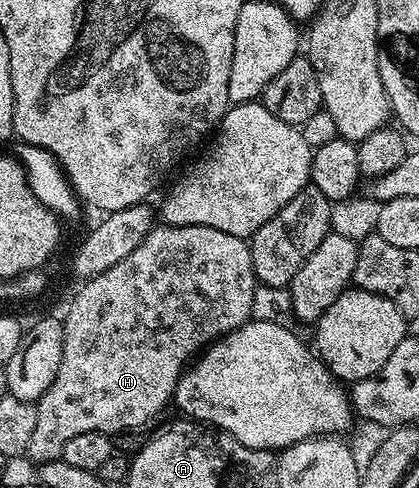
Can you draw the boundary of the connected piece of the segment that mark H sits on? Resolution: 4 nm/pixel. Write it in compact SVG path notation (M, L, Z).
M163 224L161 227L151 229L149 235L140 243L140 247L136 247L136 251L132 251L132 255L120 259L120 263L116 263L116 267L108 267L108 271L89 278L83 284L86 286L75 295L74 302L71 303L70 310L67 311L66 317L64 316L62 321L64 343L62 344L60 371L56 371L56 379L52 379L52 387L48 387L48 391L44 391L42 398L36 402L38 406L36 427L32 430L32 439L28 443L26 457L34 460L35 466L40 466L49 461L59 460L64 451L64 443L68 443L68 439L73 439L75 435L80 435L83 431L100 431L118 435L121 429L138 429L141 425L148 424L166 404L168 406L171 404L174 389L178 386L187 362L203 347L213 345L219 337L236 331L241 325L245 325L247 321L251 320L255 284L250 246L243 238L228 235L228 231L216 231L216 227L204 227L203 225Z

